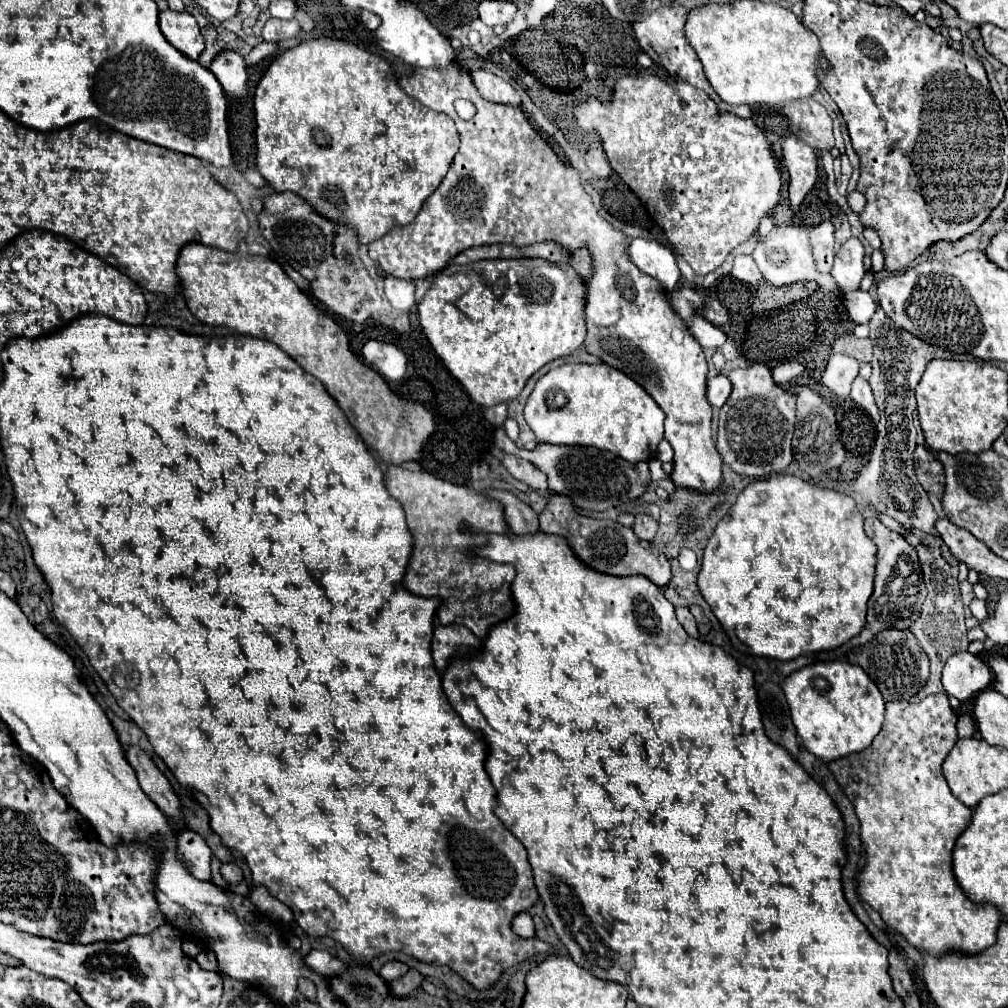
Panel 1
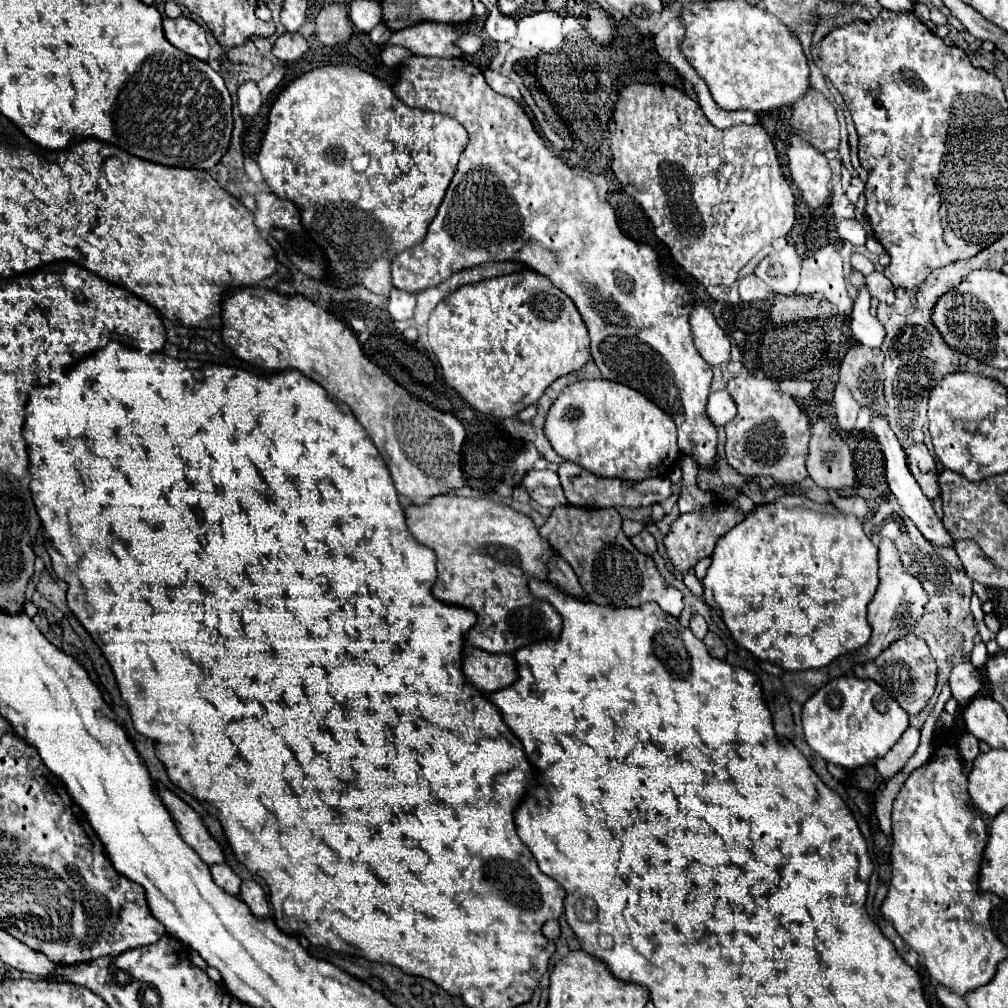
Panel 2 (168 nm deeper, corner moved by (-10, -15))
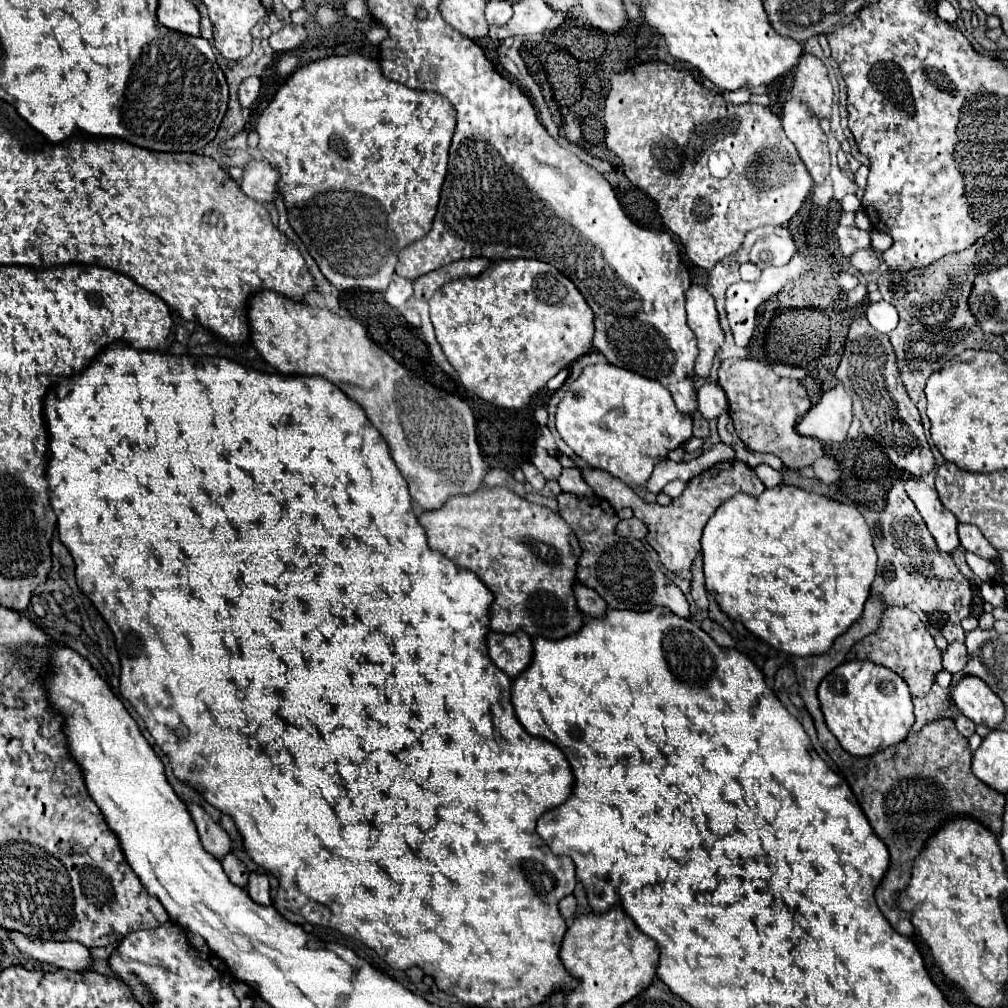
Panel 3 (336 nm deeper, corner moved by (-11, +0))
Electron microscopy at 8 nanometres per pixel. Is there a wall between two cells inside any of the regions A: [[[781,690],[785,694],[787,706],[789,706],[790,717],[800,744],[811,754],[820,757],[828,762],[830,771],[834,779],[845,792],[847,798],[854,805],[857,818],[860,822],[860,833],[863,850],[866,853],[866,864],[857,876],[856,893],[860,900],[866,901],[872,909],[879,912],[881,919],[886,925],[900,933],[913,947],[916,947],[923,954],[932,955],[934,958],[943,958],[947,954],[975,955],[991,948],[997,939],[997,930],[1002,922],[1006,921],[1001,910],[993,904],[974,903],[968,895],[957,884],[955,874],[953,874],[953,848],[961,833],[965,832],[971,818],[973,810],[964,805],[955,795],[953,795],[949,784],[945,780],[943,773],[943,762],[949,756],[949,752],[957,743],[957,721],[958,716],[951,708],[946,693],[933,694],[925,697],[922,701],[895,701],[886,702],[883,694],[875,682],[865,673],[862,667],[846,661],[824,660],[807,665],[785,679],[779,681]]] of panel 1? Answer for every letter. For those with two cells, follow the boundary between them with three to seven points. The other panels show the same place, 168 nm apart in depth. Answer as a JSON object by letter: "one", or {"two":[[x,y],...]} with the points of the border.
{"A":{"two":[[886,702],[884,704],[882,725],[870,744],[860,751],[852,752],[828,762]]}}

